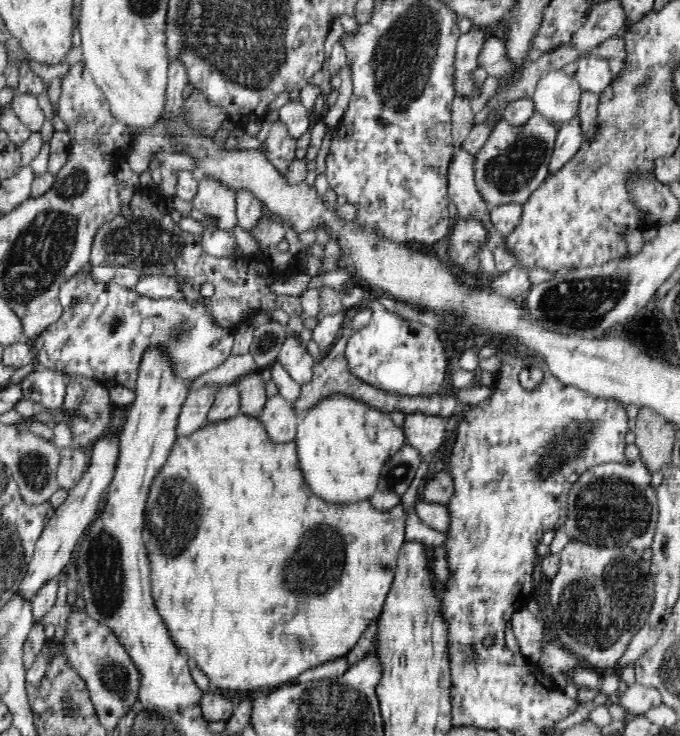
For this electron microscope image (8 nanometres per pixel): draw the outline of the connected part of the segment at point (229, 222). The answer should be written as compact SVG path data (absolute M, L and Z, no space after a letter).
M198 179L198 192L191 201L193 208L216 218L216 228L234 230L239 224L236 216L236 195L215 179Z

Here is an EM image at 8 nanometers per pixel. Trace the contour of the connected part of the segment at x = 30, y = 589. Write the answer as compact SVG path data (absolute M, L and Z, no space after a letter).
M121 430L114 432L112 436L102 436L91 444L90 463L82 479L69 490L68 498L55 509L47 527L41 532L37 540L32 558L28 563L26 576L20 581L16 594L24 600L31 598L48 583L48 580L57 578L70 564L72 552L82 542L84 531L96 520L96 512L102 500L102 494L106 492L116 472L117 456L119 453L119 434Z

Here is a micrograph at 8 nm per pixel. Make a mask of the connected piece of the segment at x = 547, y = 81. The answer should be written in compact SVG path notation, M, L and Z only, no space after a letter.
M558 69L542 74L531 99L535 112L560 129L579 114L582 95L579 82Z

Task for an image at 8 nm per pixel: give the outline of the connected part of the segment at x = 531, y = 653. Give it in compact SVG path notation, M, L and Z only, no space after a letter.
M524 608L511 616L510 624L519 644L520 654L534 663L538 662L544 640L544 621Z

